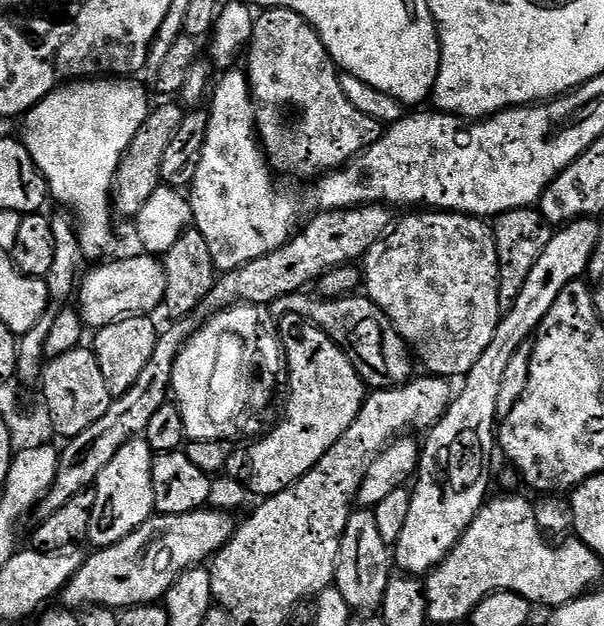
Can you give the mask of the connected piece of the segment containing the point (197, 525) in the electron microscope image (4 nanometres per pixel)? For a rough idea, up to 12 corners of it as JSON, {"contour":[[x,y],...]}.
{"contour":[[224,511],[153,514],[93,550],[68,609],[163,600],[232,540]]}

